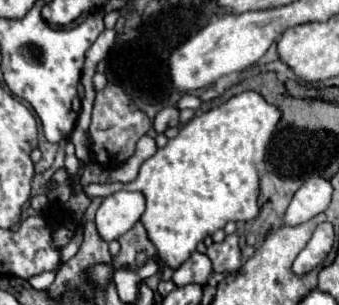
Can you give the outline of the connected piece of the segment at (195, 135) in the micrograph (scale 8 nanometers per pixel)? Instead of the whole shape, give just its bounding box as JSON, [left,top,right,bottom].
[121,92,279,270]

